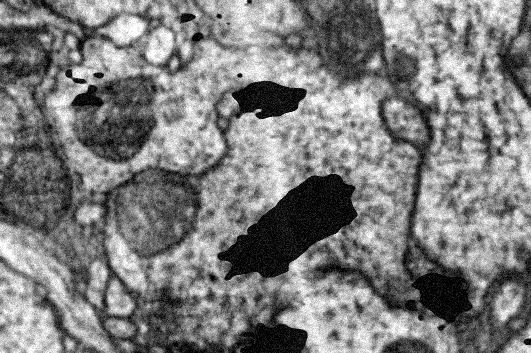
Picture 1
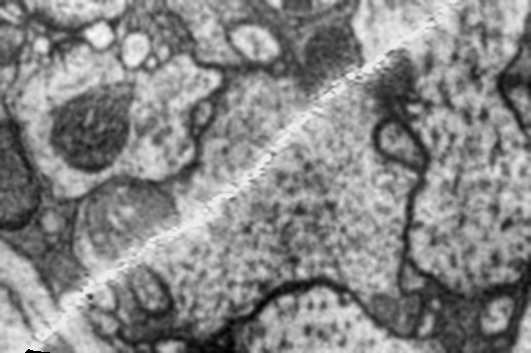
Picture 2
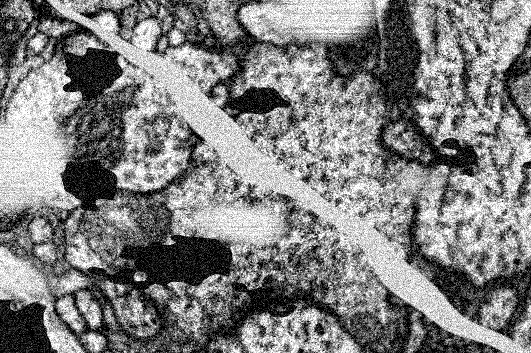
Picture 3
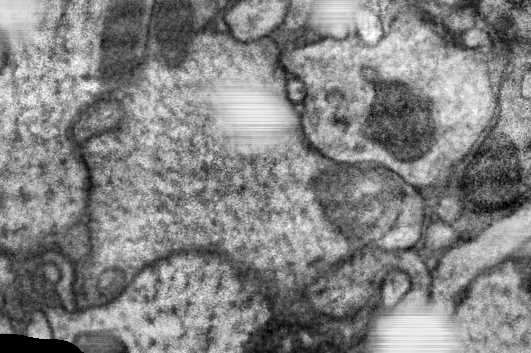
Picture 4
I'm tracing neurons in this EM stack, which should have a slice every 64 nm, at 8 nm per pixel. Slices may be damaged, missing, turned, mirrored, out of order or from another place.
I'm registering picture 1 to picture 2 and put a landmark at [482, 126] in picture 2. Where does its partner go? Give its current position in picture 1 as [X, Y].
[491, 104]

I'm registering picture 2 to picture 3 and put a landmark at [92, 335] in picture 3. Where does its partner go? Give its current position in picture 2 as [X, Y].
[105, 319]

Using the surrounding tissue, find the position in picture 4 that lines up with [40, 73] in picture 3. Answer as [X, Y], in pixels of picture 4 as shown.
[464, 63]

